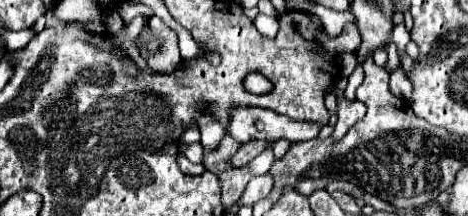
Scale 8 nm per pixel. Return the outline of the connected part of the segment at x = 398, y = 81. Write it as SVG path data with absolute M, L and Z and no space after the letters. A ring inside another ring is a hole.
M399 65L399 69L395 69L391 73L389 87L391 87L393 95L397 95L397 97L403 97L403 99L409 99L411 97L413 85L411 85L411 81L409 81L409 77L407 77L407 73L405 73L405 69L401 65Z

